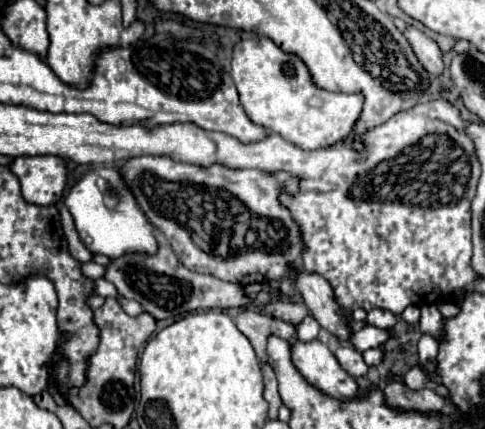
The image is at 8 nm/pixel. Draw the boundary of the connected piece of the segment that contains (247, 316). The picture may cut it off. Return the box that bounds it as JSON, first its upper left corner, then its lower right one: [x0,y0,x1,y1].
[235,310,295,362]

